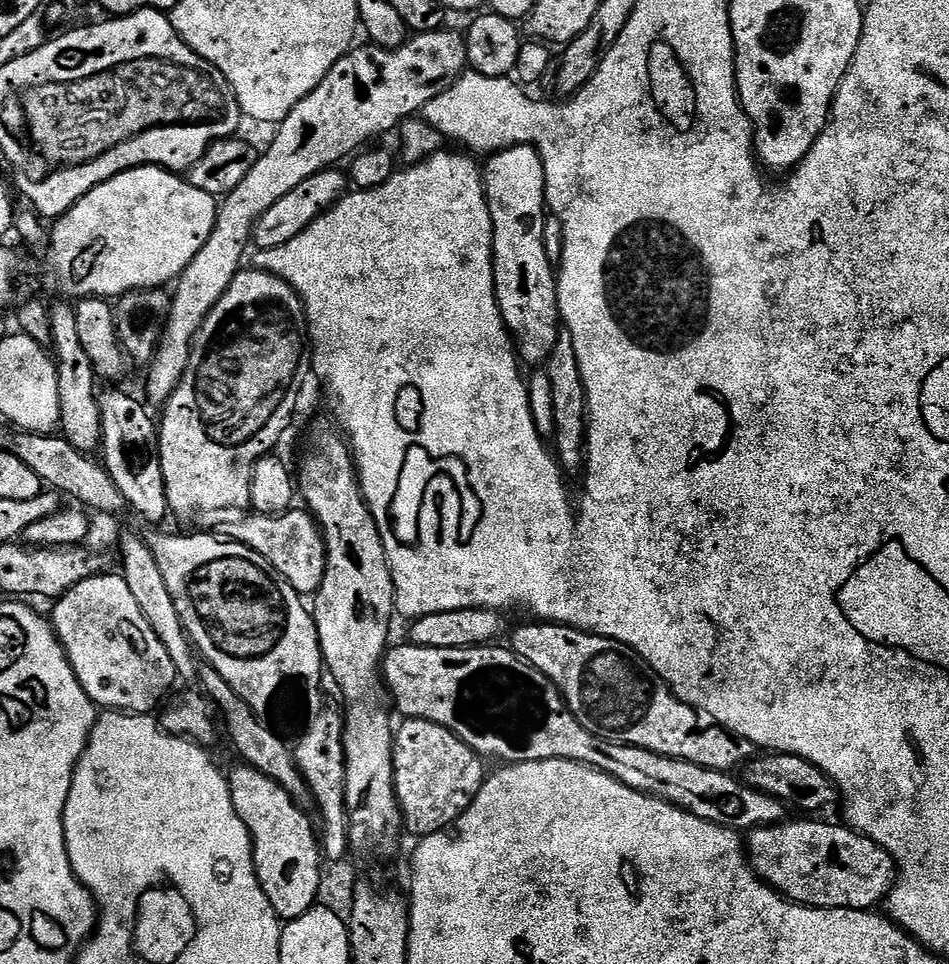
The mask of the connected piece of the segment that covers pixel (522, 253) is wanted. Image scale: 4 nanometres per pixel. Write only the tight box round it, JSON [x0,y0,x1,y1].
[482,145,562,366]

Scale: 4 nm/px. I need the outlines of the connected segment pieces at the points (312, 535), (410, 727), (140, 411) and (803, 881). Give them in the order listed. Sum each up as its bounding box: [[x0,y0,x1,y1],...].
[[230,510,328,598],[392,717,485,838],[99,386,170,526],[746,818,897,910]]

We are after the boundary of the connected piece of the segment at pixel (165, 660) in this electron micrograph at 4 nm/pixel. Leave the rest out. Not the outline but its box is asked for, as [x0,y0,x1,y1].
[50,573,177,715]

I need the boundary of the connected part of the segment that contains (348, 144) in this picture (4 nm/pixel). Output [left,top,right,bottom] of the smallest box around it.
[149,31,468,402]

